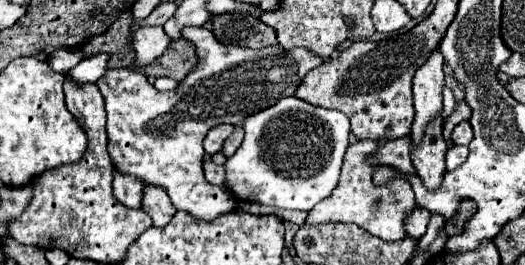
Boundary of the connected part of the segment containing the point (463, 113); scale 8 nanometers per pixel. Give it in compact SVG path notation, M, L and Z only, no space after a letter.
M465 99L463 101L459 101L457 105L455 105L455 111L445 119L445 123L443 123L443 135L445 135L445 139L449 139L451 137L451 131L453 131L453 127L457 125L457 123L461 123L461 121L467 121L471 117L471 107L465 103Z

